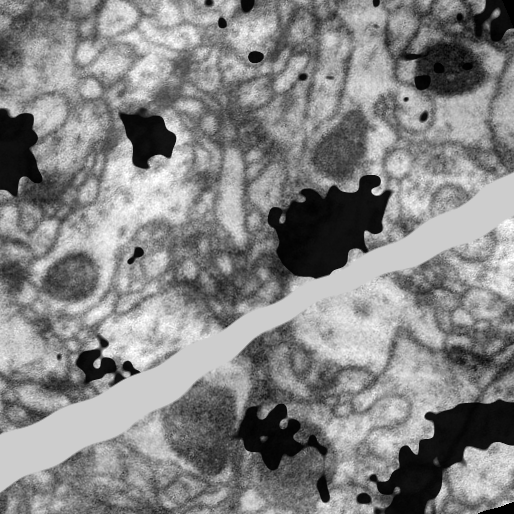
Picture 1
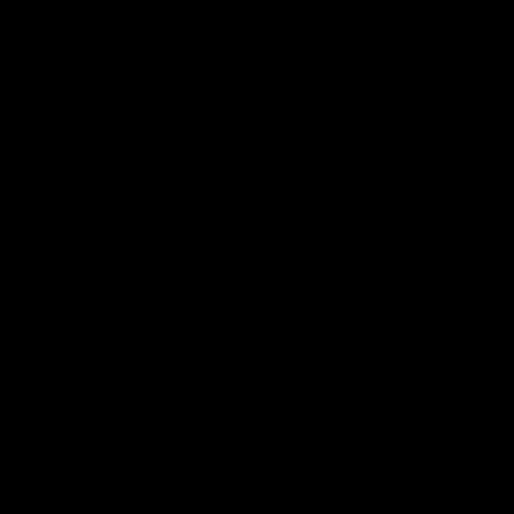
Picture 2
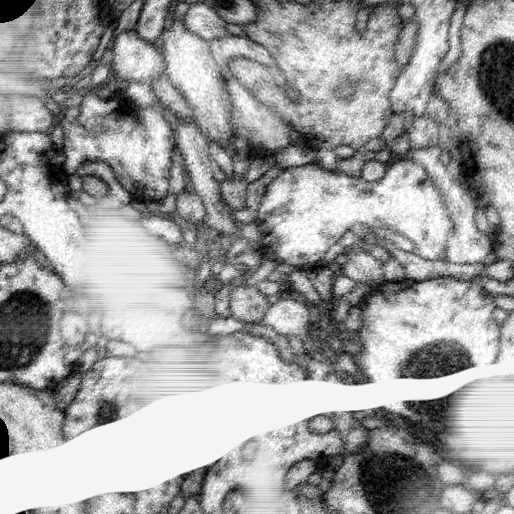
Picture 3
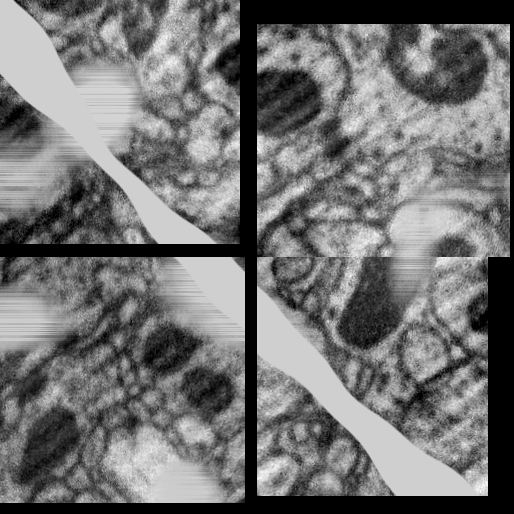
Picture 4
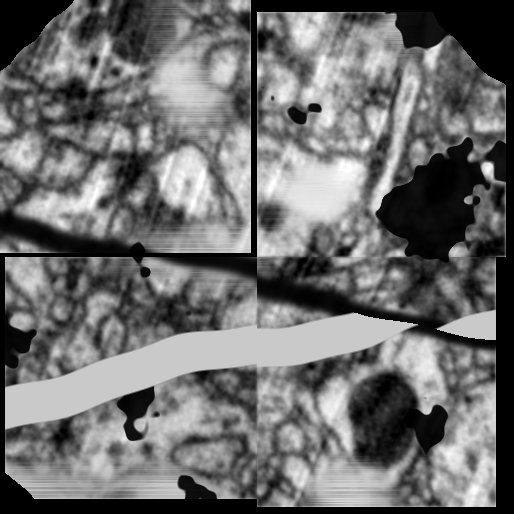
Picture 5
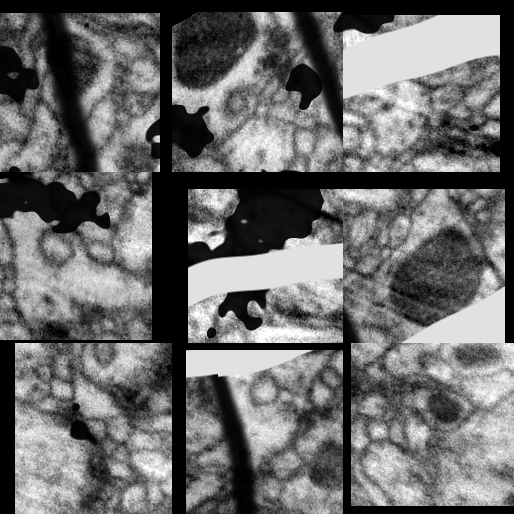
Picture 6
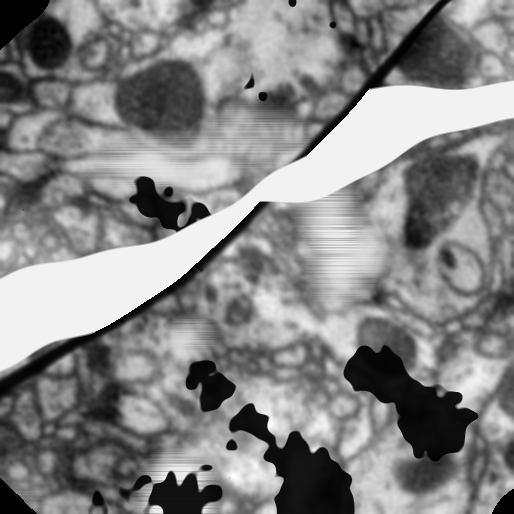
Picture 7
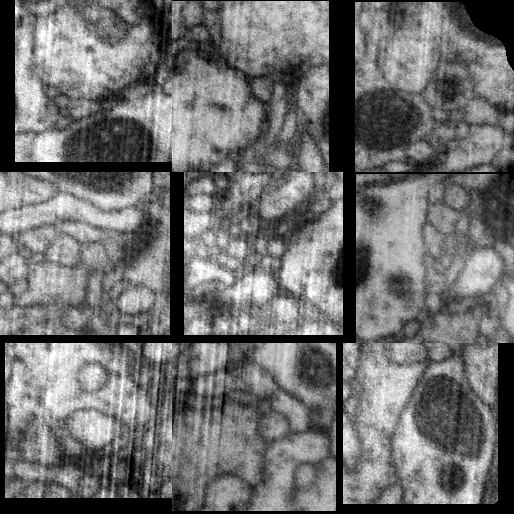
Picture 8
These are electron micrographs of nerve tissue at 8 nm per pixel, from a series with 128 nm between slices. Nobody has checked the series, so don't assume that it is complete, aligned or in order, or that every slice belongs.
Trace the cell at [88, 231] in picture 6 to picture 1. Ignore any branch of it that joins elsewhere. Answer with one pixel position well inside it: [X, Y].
[403, 24]

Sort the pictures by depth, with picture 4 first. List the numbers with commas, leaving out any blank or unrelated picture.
4, 5, 8, 7, 1, 3, 6

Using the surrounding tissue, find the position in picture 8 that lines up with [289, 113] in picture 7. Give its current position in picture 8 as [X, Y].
[234, 180]

